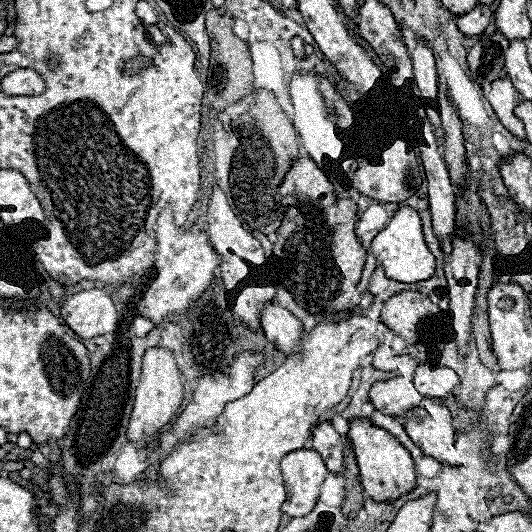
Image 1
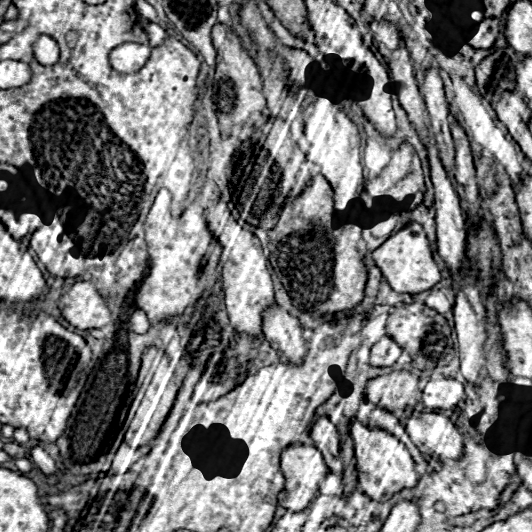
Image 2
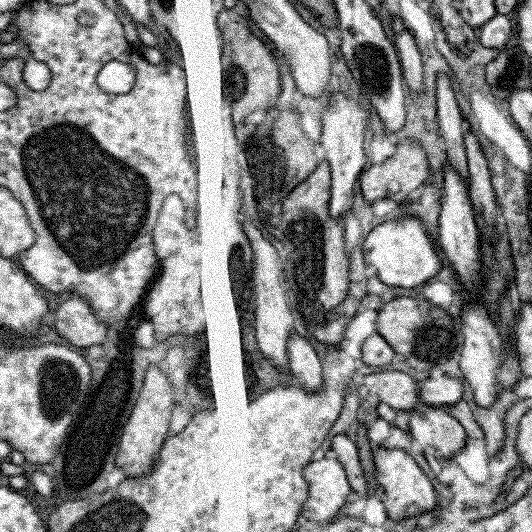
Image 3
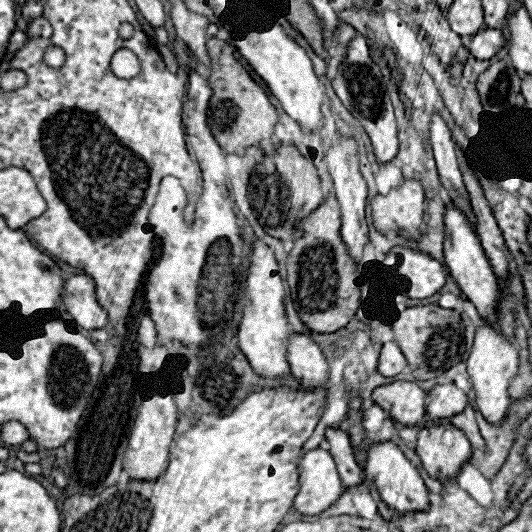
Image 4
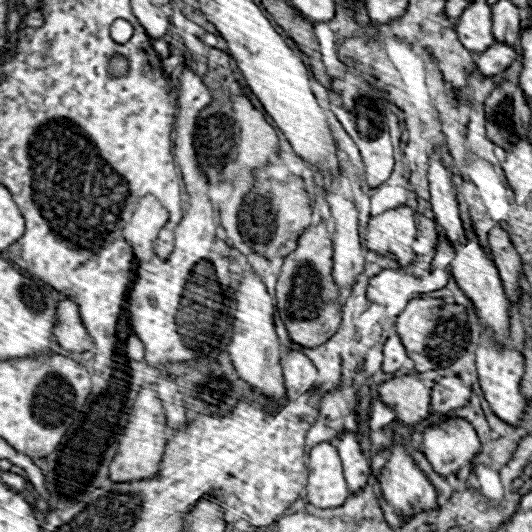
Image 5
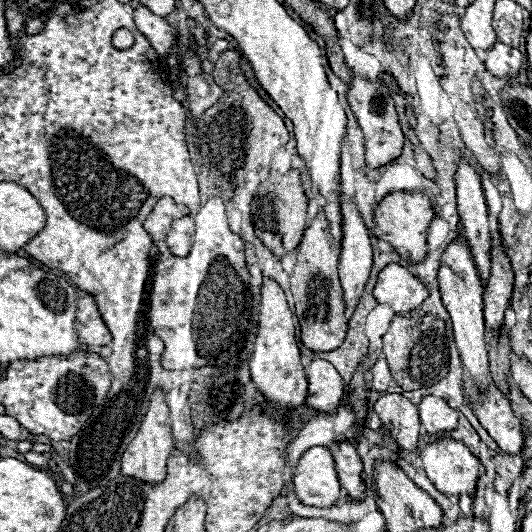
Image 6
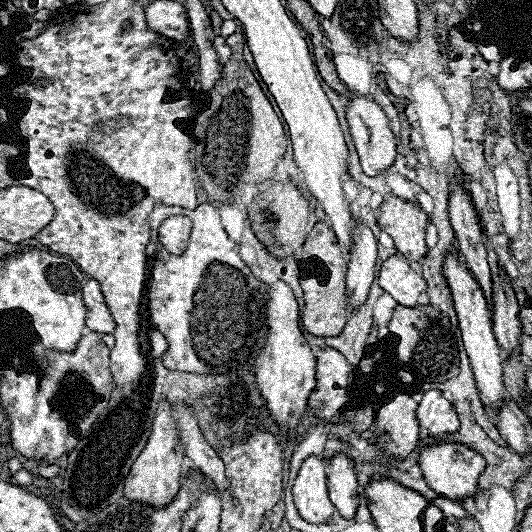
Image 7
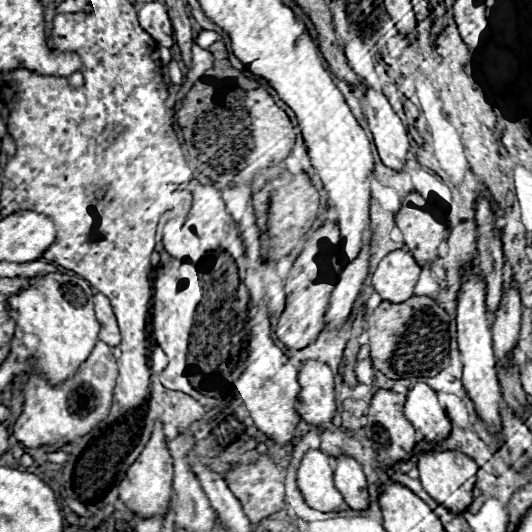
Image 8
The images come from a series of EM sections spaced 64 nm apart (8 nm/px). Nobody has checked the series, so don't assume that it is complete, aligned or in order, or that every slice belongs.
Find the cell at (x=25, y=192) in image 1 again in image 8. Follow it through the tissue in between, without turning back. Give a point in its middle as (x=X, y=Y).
(x=19, y=240)

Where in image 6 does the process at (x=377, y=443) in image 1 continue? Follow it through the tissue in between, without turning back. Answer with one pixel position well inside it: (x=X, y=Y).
(x=404, y=507)

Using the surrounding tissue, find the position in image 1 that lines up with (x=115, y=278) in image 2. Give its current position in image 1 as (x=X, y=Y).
(x=121, y=287)

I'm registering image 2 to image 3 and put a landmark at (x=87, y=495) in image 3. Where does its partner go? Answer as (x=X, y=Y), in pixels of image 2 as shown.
(x=95, y=477)

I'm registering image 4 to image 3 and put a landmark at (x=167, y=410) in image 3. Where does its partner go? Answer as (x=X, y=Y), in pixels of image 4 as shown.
(x=170, y=407)

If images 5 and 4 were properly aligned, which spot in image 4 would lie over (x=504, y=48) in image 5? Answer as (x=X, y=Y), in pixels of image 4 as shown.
(x=497, y=38)

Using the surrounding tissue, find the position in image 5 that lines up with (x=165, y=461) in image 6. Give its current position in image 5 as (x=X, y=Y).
(x=161, y=464)

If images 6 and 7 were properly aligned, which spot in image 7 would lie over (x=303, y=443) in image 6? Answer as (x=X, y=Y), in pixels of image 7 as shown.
(x=299, y=447)

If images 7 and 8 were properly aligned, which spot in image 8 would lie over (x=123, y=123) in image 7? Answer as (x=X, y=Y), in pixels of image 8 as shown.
(x=129, y=128)

